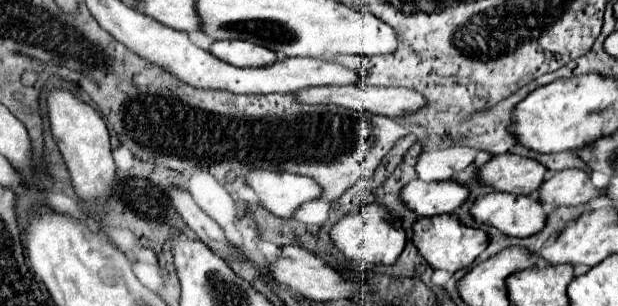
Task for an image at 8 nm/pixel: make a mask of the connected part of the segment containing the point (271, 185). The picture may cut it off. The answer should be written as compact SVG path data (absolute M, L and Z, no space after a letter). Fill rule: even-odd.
M256 169L248 173L248 185L256 191L262 205L278 217L294 217L302 203L322 197L322 189L310 177Z

